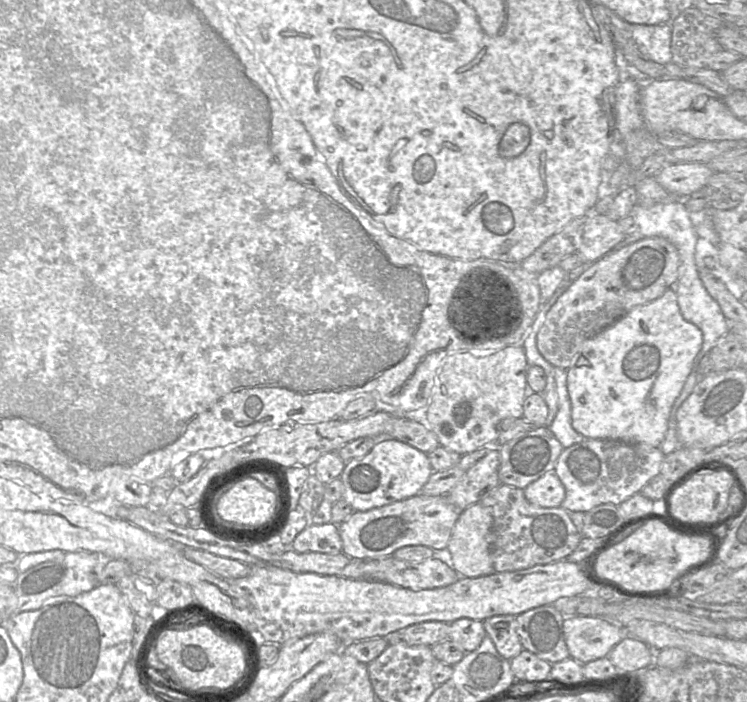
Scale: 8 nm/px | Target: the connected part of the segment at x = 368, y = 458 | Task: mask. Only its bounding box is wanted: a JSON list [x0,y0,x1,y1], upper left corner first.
[340,438,433,511]

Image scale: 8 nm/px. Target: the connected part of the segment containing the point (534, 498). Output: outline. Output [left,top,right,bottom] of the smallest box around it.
[523,471,565,508]

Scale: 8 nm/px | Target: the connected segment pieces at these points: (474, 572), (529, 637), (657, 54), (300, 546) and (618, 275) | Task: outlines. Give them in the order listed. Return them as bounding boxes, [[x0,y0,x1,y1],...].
[[447,503,495,578],[516,604,570,664],[632,23,672,66],[292,522,342,555],[537,237,678,369]]

